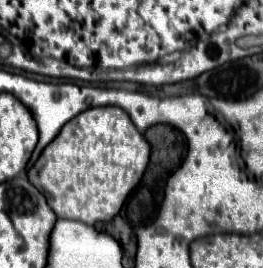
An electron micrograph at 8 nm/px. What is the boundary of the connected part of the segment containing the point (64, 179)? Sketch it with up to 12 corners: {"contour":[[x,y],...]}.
{"contour":[[118,106],[66,122],[26,176],[58,218],[112,220],[150,146]]}

